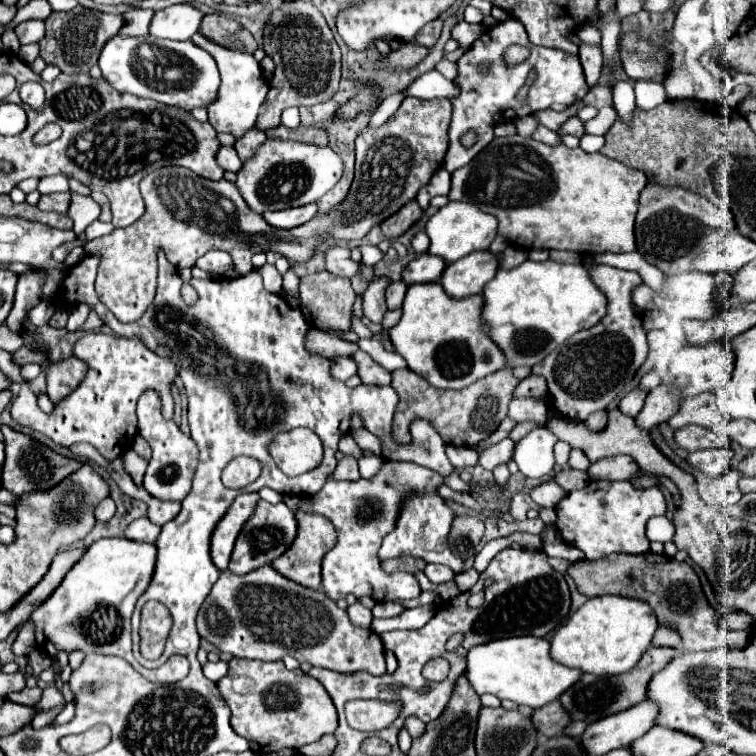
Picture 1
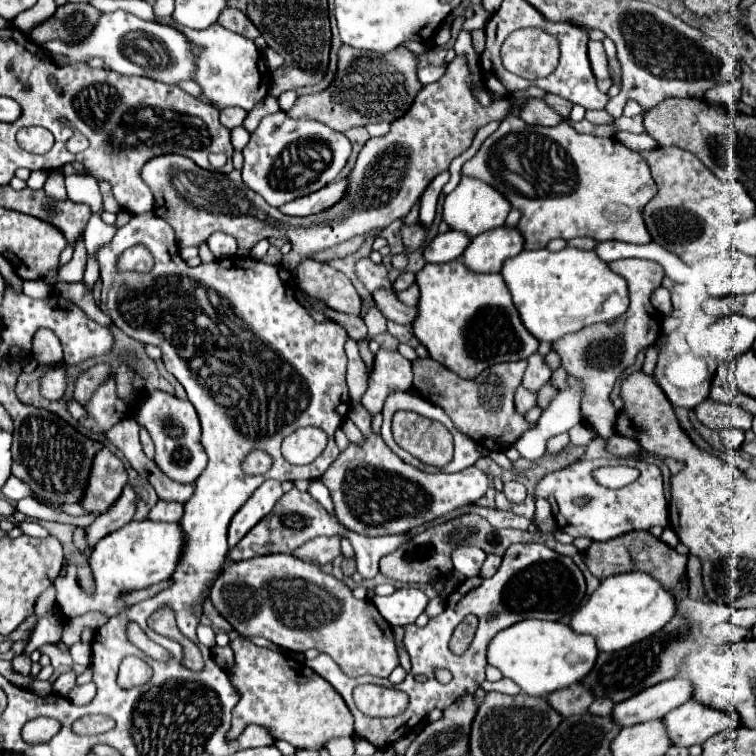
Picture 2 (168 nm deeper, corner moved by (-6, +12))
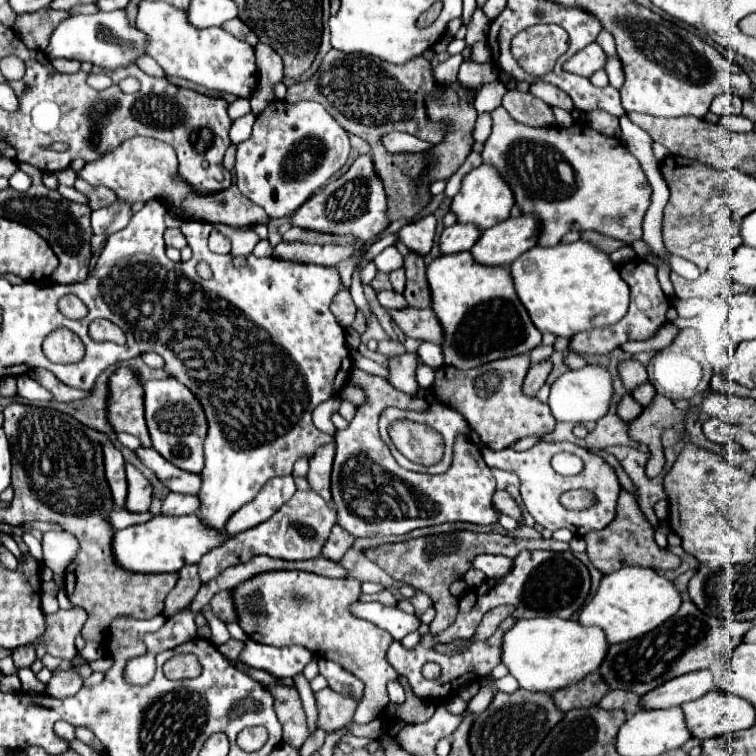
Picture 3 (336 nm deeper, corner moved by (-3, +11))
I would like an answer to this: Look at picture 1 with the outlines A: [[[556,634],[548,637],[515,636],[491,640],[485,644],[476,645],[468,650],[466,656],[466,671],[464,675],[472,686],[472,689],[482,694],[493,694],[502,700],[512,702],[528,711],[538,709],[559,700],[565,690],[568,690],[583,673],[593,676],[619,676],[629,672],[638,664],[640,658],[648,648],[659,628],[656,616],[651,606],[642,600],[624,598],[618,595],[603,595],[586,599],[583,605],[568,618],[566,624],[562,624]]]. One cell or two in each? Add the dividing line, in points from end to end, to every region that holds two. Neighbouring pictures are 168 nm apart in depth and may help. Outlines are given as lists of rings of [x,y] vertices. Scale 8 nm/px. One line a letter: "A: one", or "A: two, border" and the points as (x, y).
A: two, border (549, 638), (549, 655), (557, 662), (575, 667), (582, 673)

